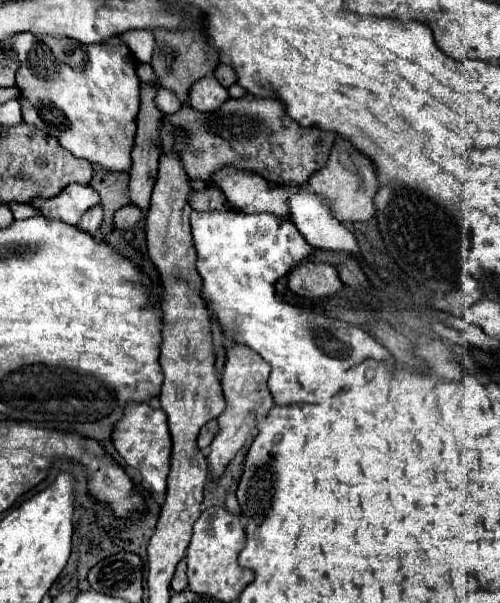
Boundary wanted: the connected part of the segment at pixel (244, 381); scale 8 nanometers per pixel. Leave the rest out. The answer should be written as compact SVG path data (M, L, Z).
M230 347L228 349L228 361L226 361L226 367L224 367L224 373L220 379L224 399L226 399L226 411L218 417L218 433L216 433L214 441L210 443L210 447L208 447L210 451L206 455L212 481L218 481L222 477L228 463L246 445L246 441L250 437L250 429L256 419L256 409L260 405L268 409L274 403L272 395L266 387L268 375L270 375L270 365L262 363L262 359L258 359L258 355L254 355L248 347Z

